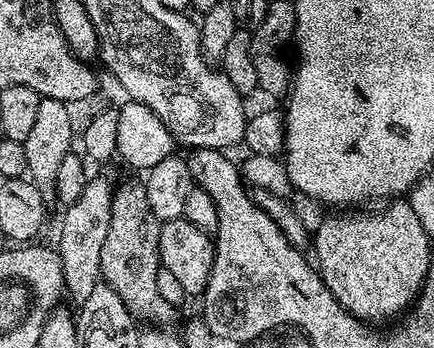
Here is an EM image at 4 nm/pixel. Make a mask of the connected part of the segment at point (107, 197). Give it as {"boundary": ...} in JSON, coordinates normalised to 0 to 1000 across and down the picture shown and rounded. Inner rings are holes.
{"boundary":[[[242,500],[219,509],[212,503],[198,520],[191,557],[152,595],[152,612],[141,632],[131,721],[143,747],[152,842],[177,879],[200,868],[203,848],[233,805],[235,718],[256,638],[263,529],[265,517]]]}

